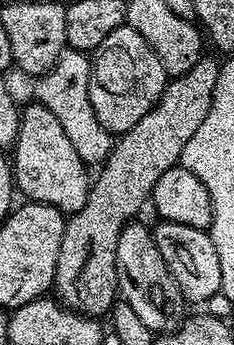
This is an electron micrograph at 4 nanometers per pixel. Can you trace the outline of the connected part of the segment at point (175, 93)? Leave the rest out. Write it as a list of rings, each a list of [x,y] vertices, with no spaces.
[[[209,55],[183,75],[172,78],[166,84],[163,95],[131,127],[114,140],[113,150],[108,159],[100,166],[101,174],[92,178],[89,198],[80,211],[66,220],[63,243],[59,247],[59,259],[53,276],[53,289],[56,300],[66,309],[85,314],[87,317],[101,319],[112,310],[119,297],[117,288],[117,264],[115,247],[119,247],[119,235],[125,225],[150,200],[155,183],[168,169],[174,168],[183,155],[191,135],[207,111],[211,111],[213,92],[217,86],[218,62]]]

